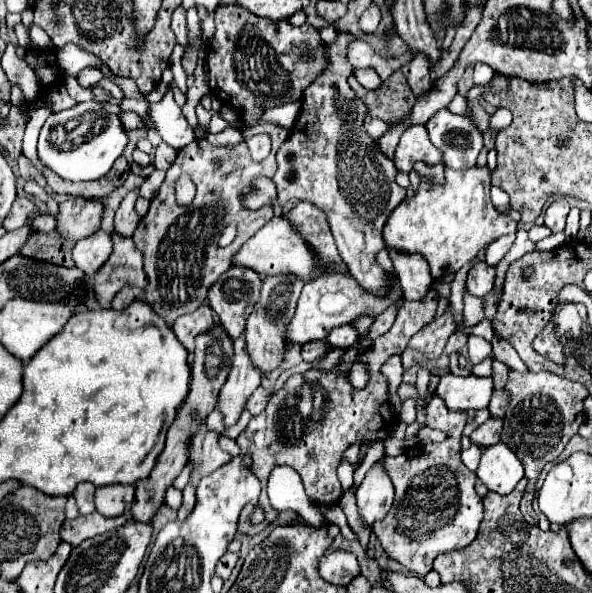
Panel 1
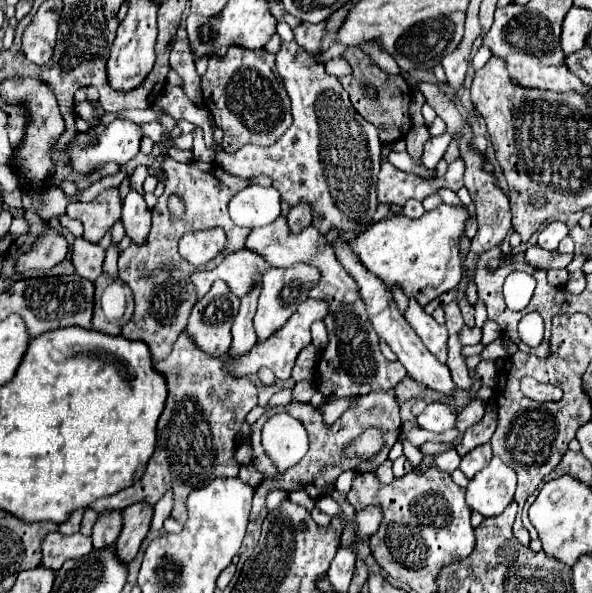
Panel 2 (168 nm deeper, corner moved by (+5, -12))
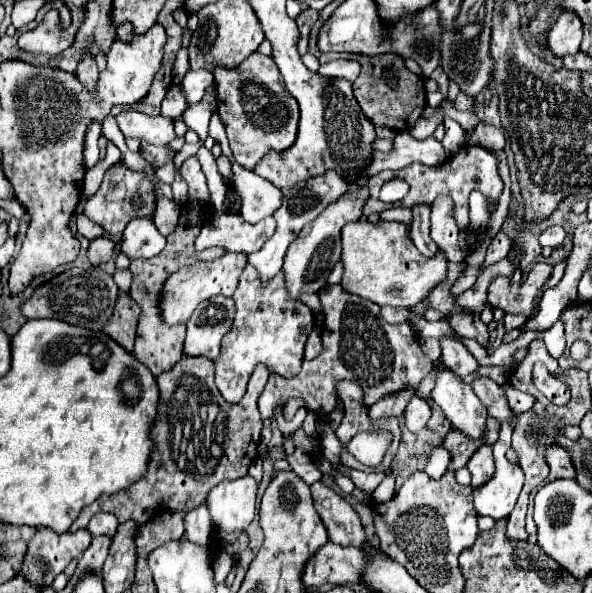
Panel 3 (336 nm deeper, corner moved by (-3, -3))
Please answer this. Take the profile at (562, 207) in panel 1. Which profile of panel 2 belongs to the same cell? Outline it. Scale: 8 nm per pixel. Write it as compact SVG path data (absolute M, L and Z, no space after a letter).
M549 222L543 230L541 230L541 234L539 234L539 246L543 248L543 250L555 250L557 246L559 246L559 242L567 236L567 226L563 224L563 222Z

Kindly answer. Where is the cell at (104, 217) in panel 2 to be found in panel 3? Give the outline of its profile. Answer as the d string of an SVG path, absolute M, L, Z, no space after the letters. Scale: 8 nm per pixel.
M113 165L113 167L107 169L99 191L93 197L87 199L83 213L93 223L101 225L105 229L105 233L117 235L117 233L123 233L125 225L133 217L153 215L153 207L155 207L155 187L153 187L153 183L143 173L129 171L125 165Z

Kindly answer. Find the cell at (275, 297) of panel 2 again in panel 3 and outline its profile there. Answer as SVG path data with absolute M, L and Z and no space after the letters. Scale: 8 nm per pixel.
M343 195L335 203L331 203L331 207L327 207L319 215L319 219L315 219L315 223L303 227L299 237L287 249L287 255L283 261L285 289L291 299L299 299L303 293L317 293L327 283L327 277L333 265L341 257L341 229L347 223L357 221L361 217L361 209L365 201L367 201L367 195L355 195L355 199L351 199L351 195Z

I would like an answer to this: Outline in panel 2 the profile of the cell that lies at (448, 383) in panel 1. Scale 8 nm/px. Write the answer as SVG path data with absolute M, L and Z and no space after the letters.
M433 402L429 404L419 416L417 416L417 424L419 428L431 430L435 434L441 434L445 430L451 430L455 426L455 418L457 414L453 412L453 408L449 404L439 404Z

